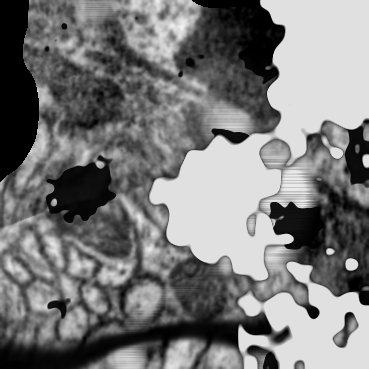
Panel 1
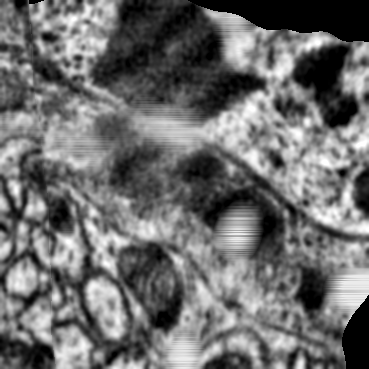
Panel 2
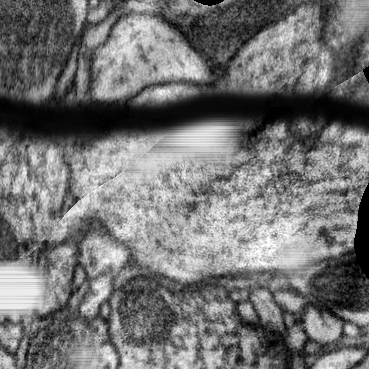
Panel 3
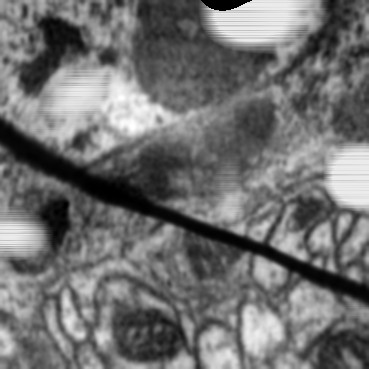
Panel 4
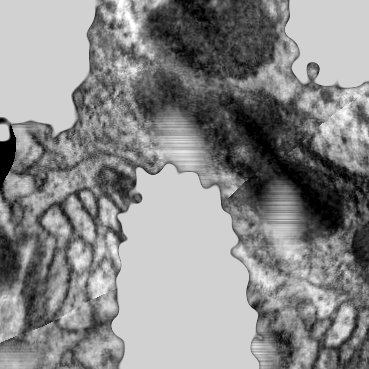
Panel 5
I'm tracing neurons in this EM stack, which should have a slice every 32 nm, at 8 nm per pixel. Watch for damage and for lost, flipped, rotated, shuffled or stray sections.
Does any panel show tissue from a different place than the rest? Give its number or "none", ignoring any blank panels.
3

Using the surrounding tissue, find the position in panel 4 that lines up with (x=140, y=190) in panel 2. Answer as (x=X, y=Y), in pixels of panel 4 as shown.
(x=217, y=184)

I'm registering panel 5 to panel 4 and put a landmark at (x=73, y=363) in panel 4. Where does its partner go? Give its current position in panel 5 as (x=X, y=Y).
(x=339, y=366)

